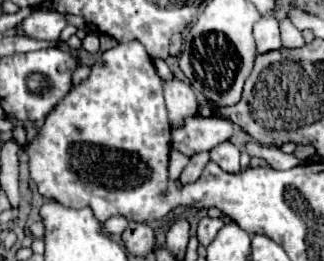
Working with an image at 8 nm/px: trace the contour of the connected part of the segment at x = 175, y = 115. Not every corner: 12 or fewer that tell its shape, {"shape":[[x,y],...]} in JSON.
{"shape":[[181,78],[163,80],[171,126],[195,116],[199,102]]}

